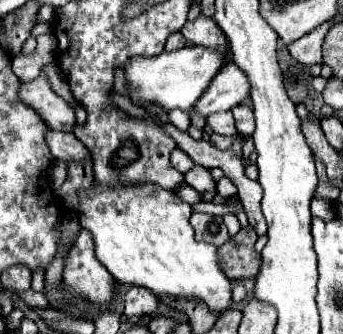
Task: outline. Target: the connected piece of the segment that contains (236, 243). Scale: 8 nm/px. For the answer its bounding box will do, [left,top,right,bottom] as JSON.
[219,226,261,280]

